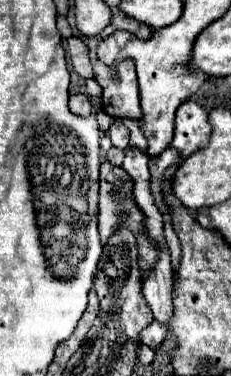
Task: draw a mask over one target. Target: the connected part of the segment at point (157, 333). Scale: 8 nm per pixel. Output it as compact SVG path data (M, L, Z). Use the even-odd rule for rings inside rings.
M152 322L148 328L144 328L144 332L140 334L140 344L148 344L152 348L158 348L162 344L162 340L166 338L166 330L164 326Z

